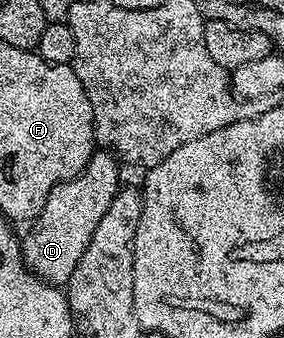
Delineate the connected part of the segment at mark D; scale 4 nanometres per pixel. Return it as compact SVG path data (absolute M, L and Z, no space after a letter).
M99 149L75 178L52 188L44 208L29 223L29 230L21 239L22 258L35 275L50 285L62 286L69 282L88 241L96 232L96 224L100 224L104 212L108 212L109 205L119 192L118 166L119 159L109 150Z

